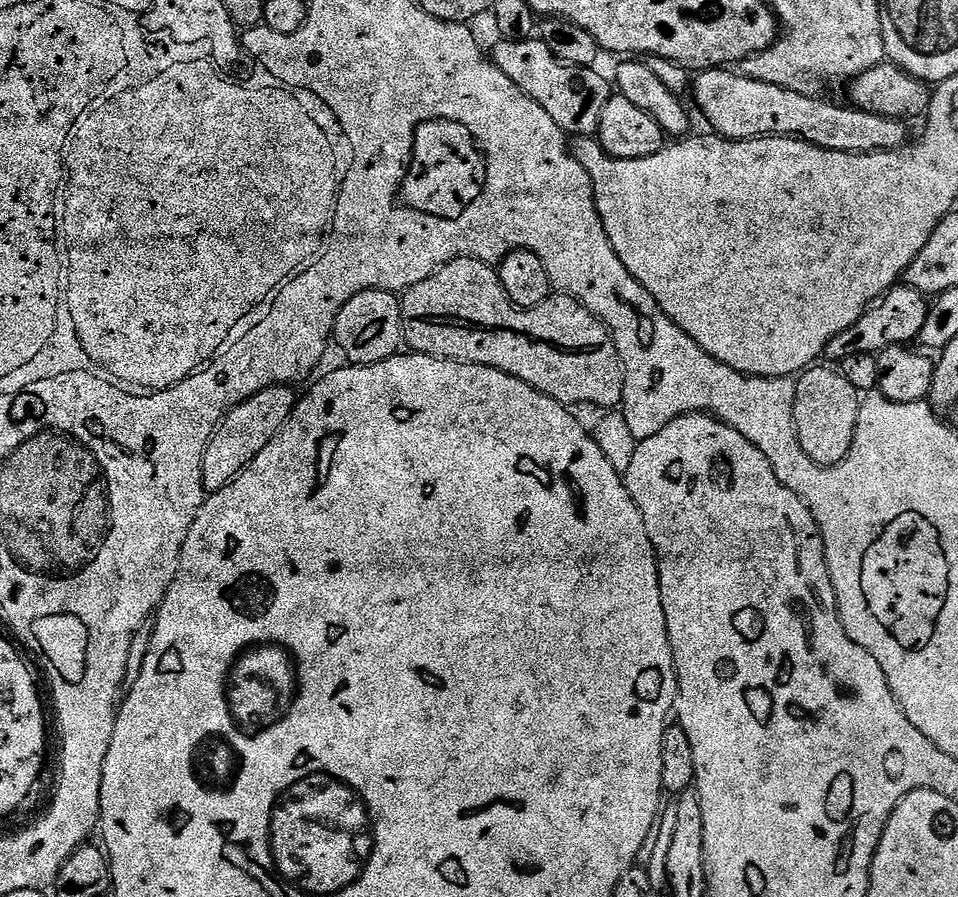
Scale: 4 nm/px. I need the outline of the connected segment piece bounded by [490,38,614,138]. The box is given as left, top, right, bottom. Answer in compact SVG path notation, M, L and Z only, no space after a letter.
M539 38L501 39L499 43L490 48L492 61L502 70L502 74L506 74L506 78L510 78L510 82L514 82L514 86L518 86L518 90L534 98L534 102L538 102L538 106L542 106L542 110L558 122L561 130L572 138L595 137L599 133L602 110L606 110L606 102L614 94L609 77L607 80L599 76L595 67L576 68L573 64L563 64L552 53L550 46L543 44Z

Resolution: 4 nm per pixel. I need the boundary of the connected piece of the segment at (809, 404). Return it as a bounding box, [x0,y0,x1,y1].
[794,367,862,468]

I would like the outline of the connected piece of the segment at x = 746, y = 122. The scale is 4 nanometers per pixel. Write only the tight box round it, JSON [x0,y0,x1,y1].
[695,67,909,152]

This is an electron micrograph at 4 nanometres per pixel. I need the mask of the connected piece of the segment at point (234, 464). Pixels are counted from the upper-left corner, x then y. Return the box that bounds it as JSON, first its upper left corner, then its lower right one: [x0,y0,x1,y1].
[202,386,297,493]

